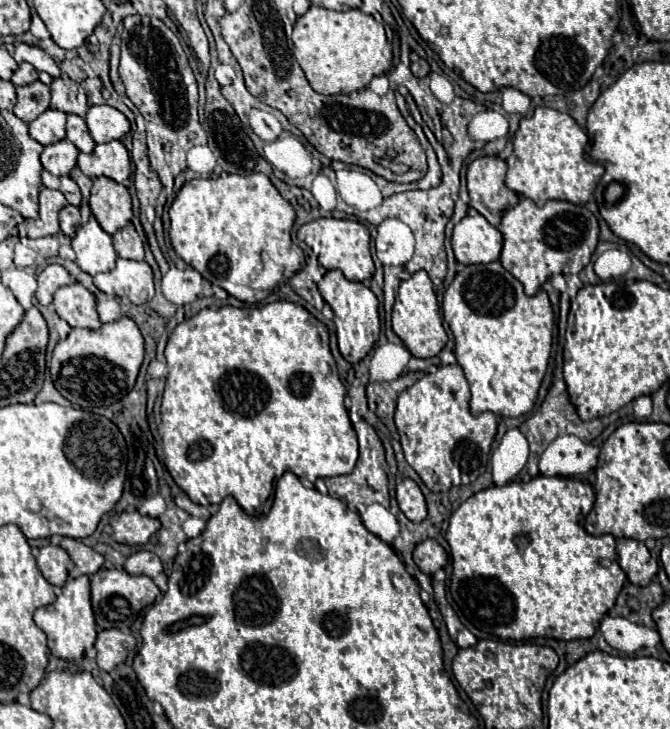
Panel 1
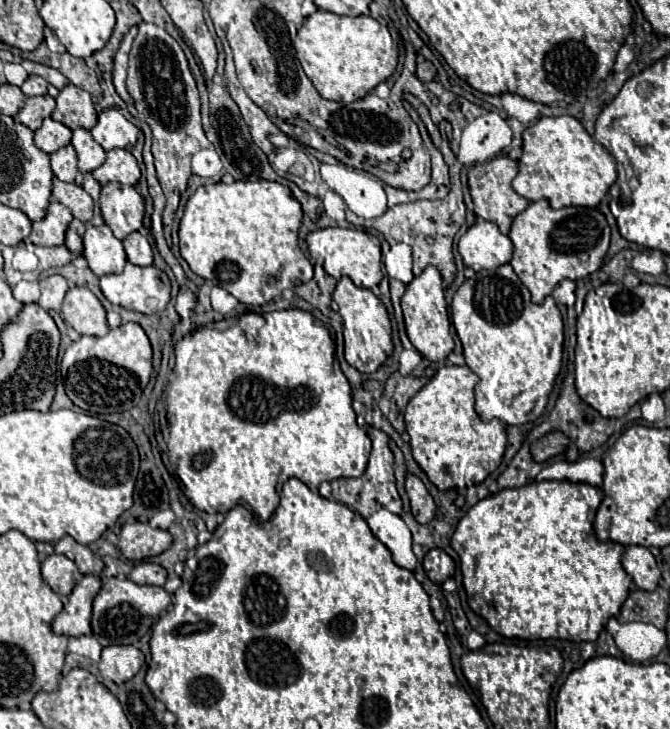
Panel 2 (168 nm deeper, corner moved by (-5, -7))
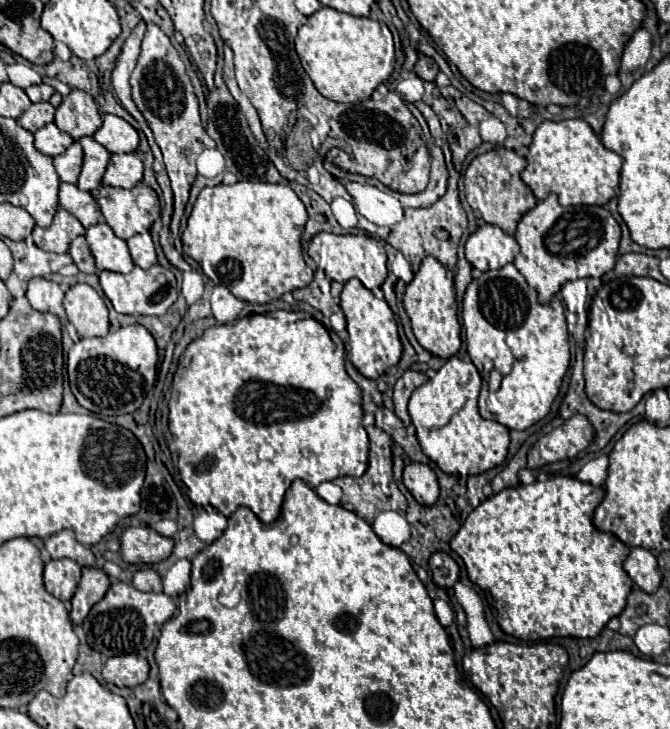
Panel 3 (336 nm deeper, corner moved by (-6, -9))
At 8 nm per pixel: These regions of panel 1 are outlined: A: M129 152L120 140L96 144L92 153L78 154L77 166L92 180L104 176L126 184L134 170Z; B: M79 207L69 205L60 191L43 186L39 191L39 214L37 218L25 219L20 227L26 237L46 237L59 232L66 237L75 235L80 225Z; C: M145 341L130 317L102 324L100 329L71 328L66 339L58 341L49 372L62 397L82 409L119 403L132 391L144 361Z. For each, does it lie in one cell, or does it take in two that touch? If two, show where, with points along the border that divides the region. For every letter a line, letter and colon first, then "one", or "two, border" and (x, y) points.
A: one
B: two, border (68, 204), (58, 214), (60, 231)
C: one

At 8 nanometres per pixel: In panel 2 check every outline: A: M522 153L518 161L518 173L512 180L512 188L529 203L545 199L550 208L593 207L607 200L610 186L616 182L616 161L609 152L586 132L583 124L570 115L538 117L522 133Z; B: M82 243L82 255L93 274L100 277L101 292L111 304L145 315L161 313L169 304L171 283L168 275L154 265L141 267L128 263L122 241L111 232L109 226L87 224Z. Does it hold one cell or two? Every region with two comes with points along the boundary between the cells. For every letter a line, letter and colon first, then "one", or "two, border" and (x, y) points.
A: one
B: two, border (127, 262), (119, 273), (99, 276)

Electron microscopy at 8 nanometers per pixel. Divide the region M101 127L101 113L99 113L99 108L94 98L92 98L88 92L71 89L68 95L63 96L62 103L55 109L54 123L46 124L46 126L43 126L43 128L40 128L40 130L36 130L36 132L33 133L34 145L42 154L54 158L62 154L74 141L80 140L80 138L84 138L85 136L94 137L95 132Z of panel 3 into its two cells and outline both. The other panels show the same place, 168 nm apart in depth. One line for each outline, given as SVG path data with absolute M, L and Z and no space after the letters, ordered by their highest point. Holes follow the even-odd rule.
M71 89L68 95L63 96L62 103L55 109L54 123L74 141L85 136L94 137L95 132L102 127L101 113L94 98L88 92L76 89Z
M56 123L46 124L40 130L36 130L33 136L35 148L52 158L62 154L74 142L71 136L56 126Z

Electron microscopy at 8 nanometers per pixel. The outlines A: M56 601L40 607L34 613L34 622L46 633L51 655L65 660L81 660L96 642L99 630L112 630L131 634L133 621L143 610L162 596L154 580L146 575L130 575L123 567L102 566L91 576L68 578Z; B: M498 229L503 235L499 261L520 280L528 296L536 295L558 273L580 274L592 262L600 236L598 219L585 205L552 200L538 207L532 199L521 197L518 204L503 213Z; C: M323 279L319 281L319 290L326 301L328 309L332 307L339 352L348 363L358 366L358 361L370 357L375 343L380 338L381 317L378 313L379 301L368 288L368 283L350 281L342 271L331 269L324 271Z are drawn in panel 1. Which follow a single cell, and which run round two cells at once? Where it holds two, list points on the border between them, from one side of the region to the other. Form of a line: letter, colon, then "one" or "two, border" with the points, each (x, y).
A: two, border (89, 576), (90, 604), (98, 630)
B: one
C: one

